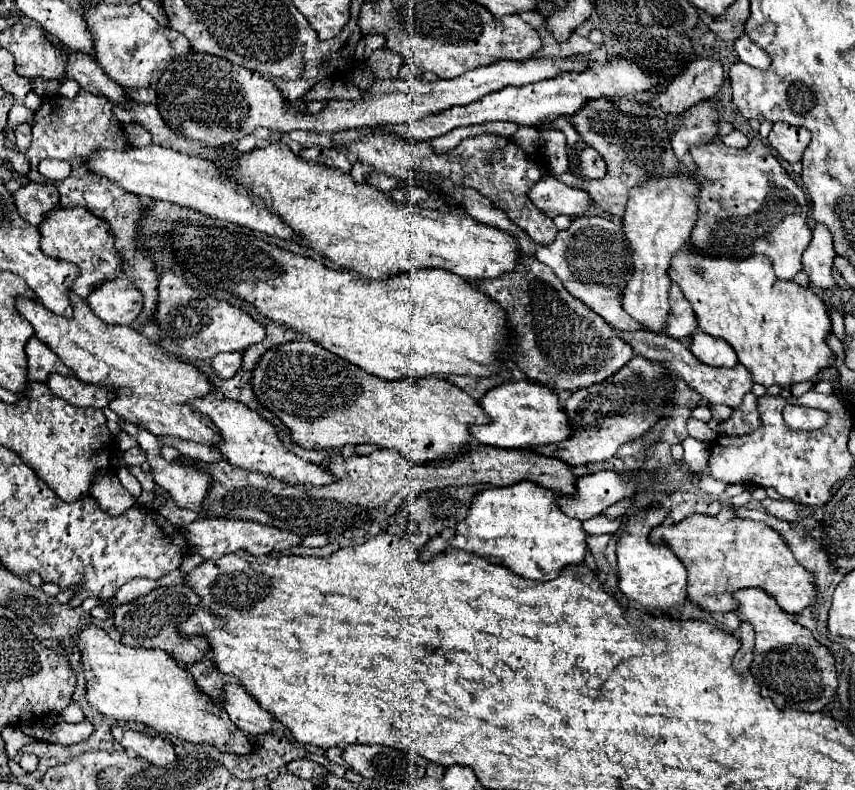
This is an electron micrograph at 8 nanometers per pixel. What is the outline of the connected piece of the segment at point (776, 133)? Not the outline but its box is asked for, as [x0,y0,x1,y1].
[768,122,810,164]

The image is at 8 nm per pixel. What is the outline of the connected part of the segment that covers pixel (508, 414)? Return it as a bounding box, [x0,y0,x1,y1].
[468,380,570,448]

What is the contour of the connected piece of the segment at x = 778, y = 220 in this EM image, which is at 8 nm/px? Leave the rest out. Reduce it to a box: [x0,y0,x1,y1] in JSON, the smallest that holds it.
[688,138,812,280]

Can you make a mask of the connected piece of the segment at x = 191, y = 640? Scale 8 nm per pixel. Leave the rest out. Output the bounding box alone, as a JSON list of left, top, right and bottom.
[114,584,208,664]

